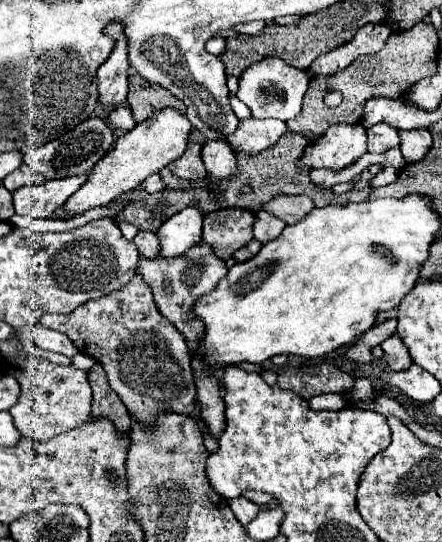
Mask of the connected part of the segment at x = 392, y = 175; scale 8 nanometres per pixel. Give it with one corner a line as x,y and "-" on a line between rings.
382,168
382,170
370,180
370,188
378,188
378,186
392,184
392,182
396,182
396,178
398,178
396,168

